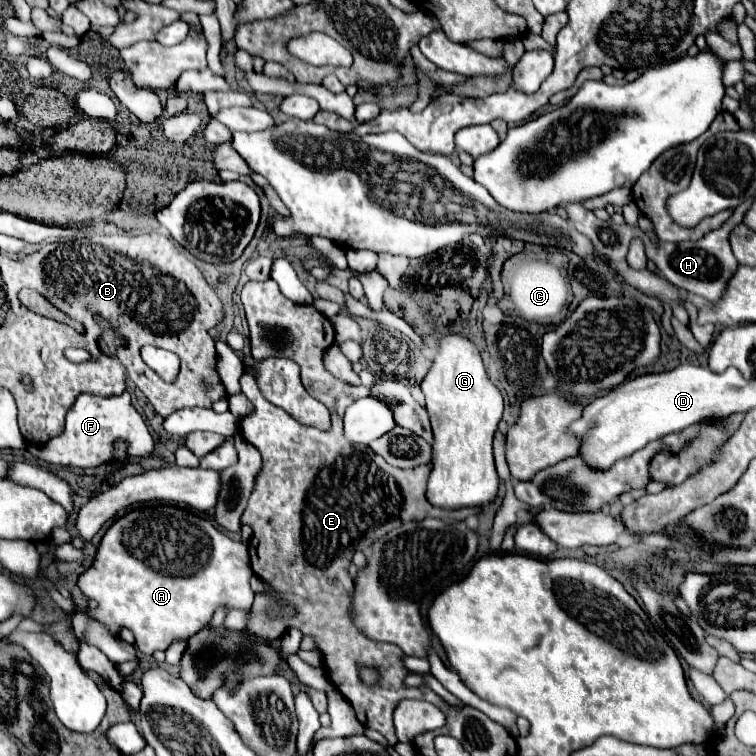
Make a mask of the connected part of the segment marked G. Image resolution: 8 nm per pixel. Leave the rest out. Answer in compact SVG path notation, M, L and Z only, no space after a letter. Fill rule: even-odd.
M458 334L444 336L438 348L438 354L434 358L434 364L426 374L426 378L422 380L422 392L426 396L426 410L430 414L430 424L434 432L432 472L428 478L426 500L436 508L446 508L446 510L458 510L468 506L482 508L494 502L498 494L500 478L496 474L494 456L492 456L492 436L502 418L504 400L500 390L490 382L476 346Z

